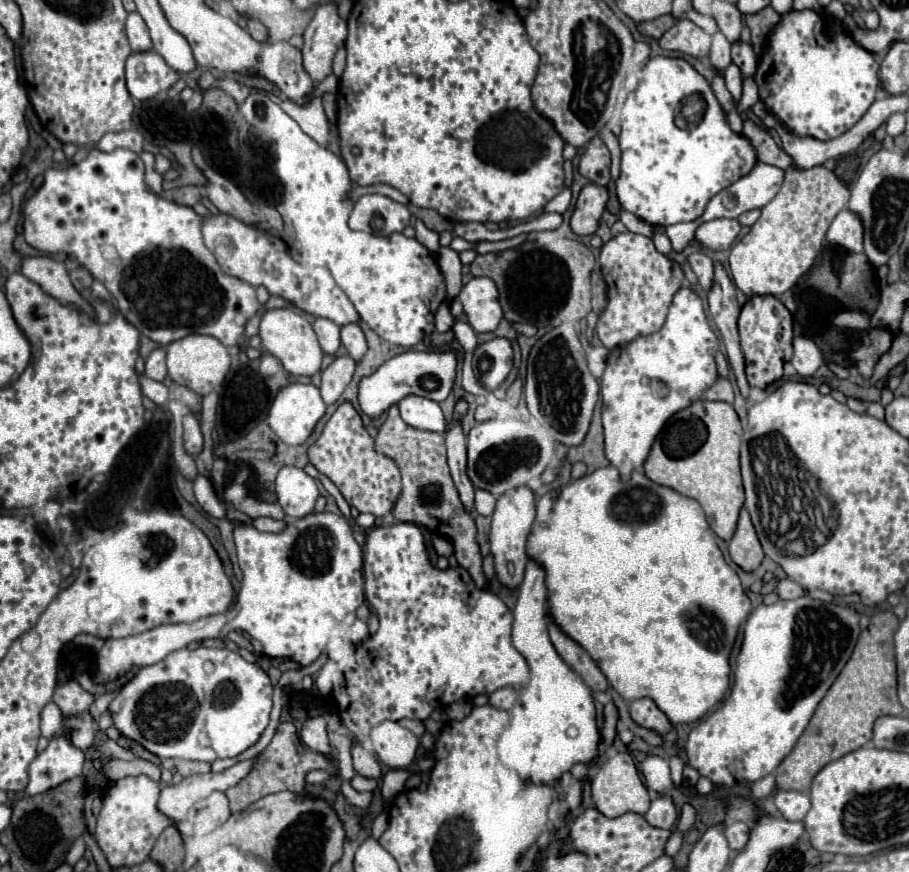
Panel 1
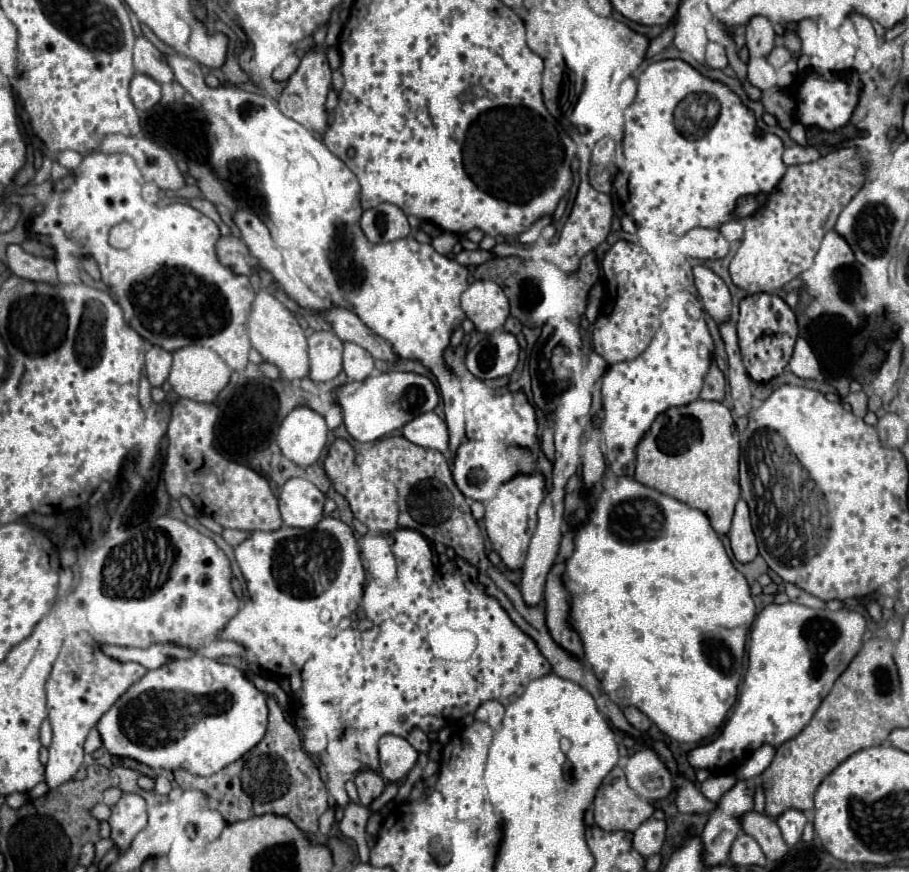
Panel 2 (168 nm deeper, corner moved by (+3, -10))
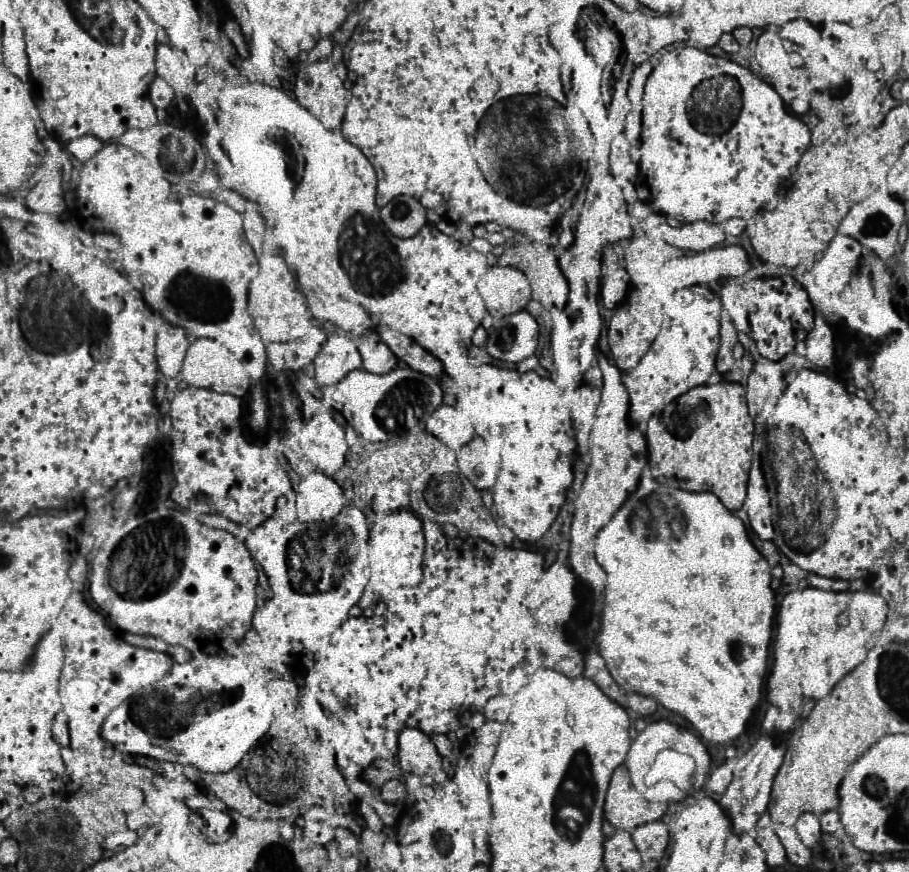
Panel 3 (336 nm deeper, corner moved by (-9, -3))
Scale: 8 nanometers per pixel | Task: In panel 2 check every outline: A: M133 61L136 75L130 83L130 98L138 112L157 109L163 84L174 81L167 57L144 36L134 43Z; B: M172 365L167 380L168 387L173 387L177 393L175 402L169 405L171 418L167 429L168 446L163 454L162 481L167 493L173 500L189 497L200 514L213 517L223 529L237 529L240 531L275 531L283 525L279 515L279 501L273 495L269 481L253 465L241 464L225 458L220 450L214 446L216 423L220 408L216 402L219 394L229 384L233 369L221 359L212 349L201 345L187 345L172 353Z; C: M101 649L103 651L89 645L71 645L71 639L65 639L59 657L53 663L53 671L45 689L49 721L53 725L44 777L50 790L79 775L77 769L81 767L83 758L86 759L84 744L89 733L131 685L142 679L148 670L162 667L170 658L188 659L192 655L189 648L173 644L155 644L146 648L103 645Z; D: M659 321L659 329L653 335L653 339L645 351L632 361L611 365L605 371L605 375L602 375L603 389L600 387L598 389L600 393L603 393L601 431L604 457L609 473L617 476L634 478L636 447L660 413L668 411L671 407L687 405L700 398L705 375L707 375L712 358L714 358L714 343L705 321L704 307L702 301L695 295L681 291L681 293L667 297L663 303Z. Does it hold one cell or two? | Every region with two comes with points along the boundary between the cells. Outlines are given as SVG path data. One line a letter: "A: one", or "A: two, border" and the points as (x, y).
A: two, border (136, 73), (147, 74), (161, 85)
B: two, border (177, 398), (184, 397), (199, 402), (213, 402)
C: two, border (102, 652), (118, 660), (136, 661), (148, 669)
D: one

